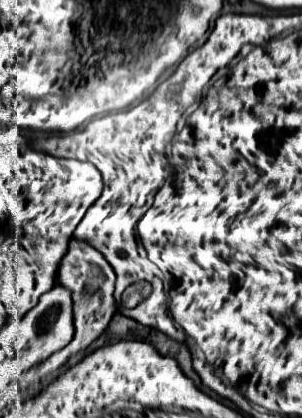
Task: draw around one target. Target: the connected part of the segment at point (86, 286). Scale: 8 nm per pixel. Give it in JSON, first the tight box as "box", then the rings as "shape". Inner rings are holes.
{"box":[24,237,116,385],"shape":[[[76,237],[70,239],[68,251],[60,259],[60,265],[58,265],[58,277],[60,277],[60,285],[64,285],[72,291],[76,333],[74,333],[74,339],[64,349],[56,351],[48,361],[44,359],[42,363],[38,363],[36,369],[30,369],[28,373],[24,373],[24,385],[40,383],[48,373],[58,371],[72,355],[76,355],[80,349],[86,349],[94,339],[98,339],[102,335],[102,331],[108,327],[112,315],[116,313],[116,303],[114,303],[114,295],[112,295],[116,275],[114,275],[110,263],[104,259],[104,255],[100,251],[96,251],[90,243],[80,241]]]}

